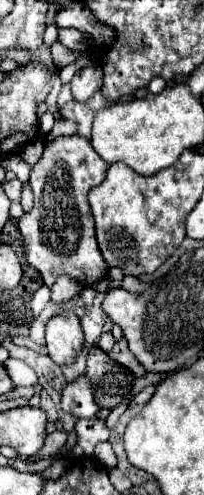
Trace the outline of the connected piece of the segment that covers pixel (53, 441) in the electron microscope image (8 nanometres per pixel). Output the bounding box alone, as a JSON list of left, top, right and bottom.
[30,430,67,462]

